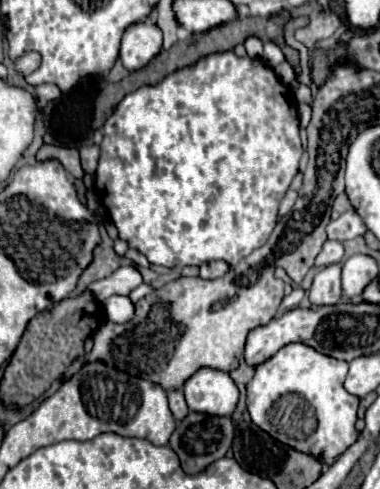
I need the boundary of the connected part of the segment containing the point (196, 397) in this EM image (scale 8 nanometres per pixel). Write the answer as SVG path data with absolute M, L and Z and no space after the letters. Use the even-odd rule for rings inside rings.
M213 368L197 370L185 382L183 392L189 410L215 416L231 416L239 398L239 390L231 376Z

